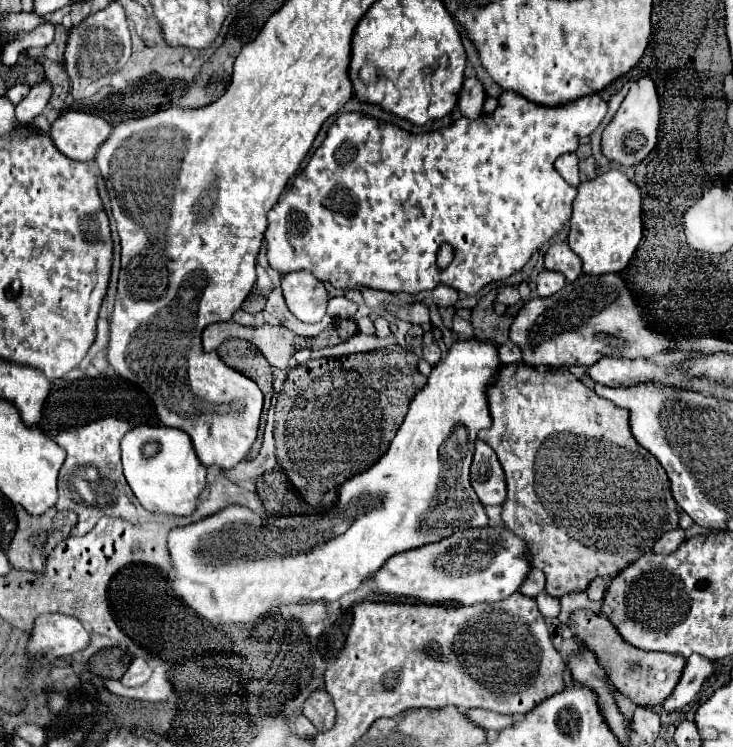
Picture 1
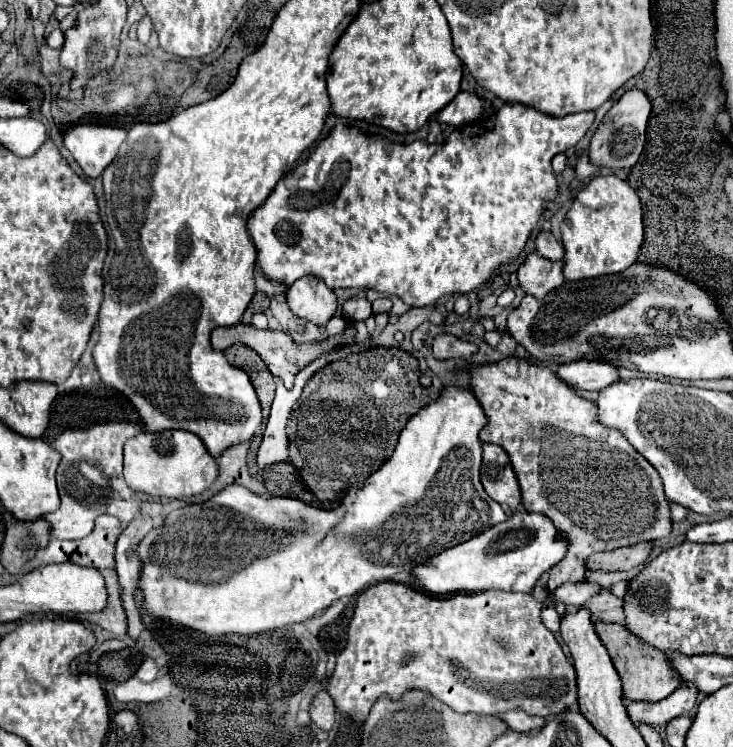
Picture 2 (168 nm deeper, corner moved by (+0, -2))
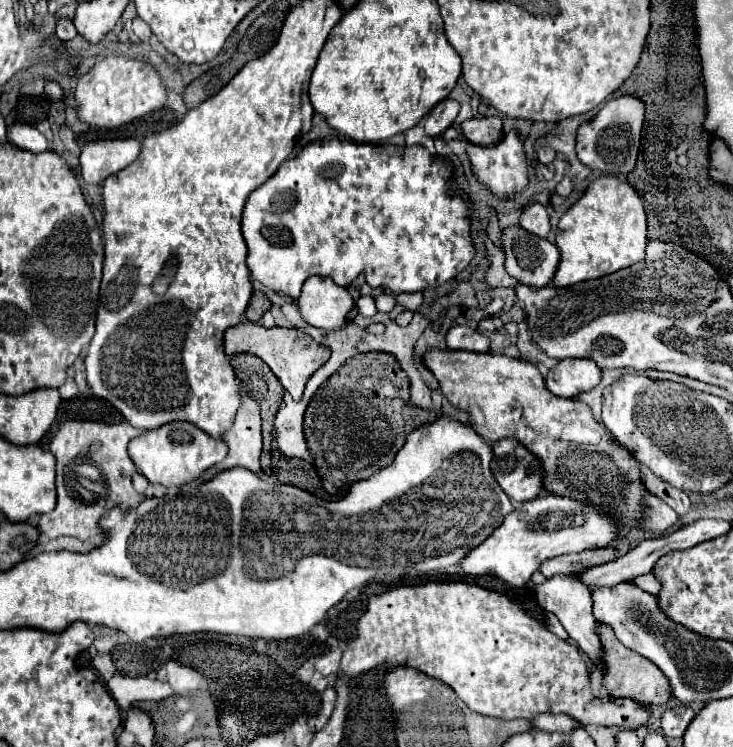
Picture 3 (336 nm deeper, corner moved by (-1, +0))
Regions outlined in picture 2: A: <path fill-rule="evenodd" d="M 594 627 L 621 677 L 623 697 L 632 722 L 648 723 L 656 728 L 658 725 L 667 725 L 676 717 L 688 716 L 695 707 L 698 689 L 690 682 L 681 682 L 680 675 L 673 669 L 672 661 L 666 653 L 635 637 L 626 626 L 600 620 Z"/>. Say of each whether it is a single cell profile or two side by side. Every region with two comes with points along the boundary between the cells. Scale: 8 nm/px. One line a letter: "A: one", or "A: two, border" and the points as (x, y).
A: two, border (681, 682), (668, 695), (659, 700), (649, 702), (628, 699), (626, 701)

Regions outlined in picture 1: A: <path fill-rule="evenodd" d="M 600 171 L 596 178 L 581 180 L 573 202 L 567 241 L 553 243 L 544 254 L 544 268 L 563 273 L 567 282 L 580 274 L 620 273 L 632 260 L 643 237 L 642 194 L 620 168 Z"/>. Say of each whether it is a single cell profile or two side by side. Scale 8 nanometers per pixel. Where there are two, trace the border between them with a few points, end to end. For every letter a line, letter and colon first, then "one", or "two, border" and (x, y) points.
A: two, border (567, 241), (569, 248), (580, 259), (583, 273)

